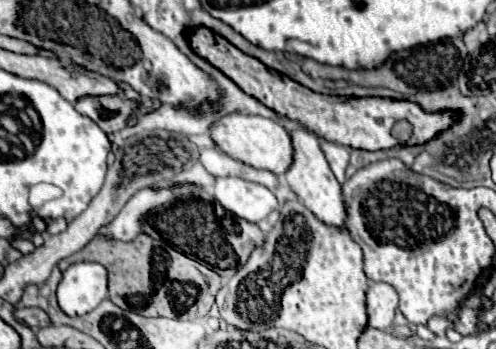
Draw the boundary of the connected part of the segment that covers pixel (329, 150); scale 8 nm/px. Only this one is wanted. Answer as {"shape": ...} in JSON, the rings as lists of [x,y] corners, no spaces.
{"shape":[[[322,141],[320,147],[322,147],[322,151],[324,151],[324,155],[326,155],[326,161],[330,163],[330,169],[332,169],[332,173],[336,175],[336,179],[338,179],[340,183],[344,183],[344,181],[346,181],[344,171],[346,171],[348,159],[350,159],[348,147],[338,145],[338,143],[330,143],[330,141]]]}

